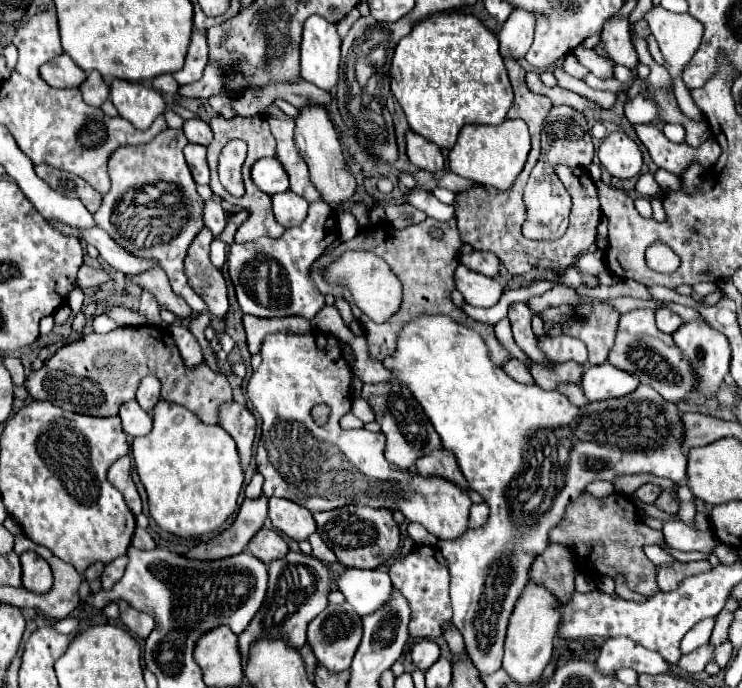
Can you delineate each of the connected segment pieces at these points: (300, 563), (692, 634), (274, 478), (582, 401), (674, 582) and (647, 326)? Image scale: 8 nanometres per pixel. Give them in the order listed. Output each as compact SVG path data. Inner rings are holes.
M290 551L282 559L274 559L268 565L270 581L268 581L268 593L260 607L260 611L254 615L246 631L238 637L240 641L240 653L244 659L248 659L248 649L254 641L262 637L284 637L284 641L292 649L300 649L306 643L306 625L326 609L328 605L328 593L332 587L332 575L324 563L320 563L316 557L294 553Z
M702 619L698 621L682 639L682 653L690 653L702 645L708 643L710 635L712 635L712 629L714 629L714 619Z
M272 333L266 335L260 345L262 365L248 381L248 399L252 399L254 409L262 419L262 435L256 447L256 465L264 475L264 495L266 497L284 497L296 501L298 505L316 511L330 511L342 505L368 505L368 507L384 507L384 509L400 509L408 521L416 521L428 529L438 539L458 539L468 529L468 511L470 497L464 489L450 485L440 477L418 477L418 473L402 471L390 465L384 457L384 435L370 433L366 429L344 431L340 427L340 412L348 412L352 407L350 379L352 371L342 355L340 341L332 333ZM314 405L328 405L330 417L324 425L318 425L310 411Z
M562 383L560 387L558 387L558 391L562 391L572 403L576 403L578 407L582 407L582 405L586 405L588 401L586 401L586 395L582 393L582 389L578 387L578 385L574 385L574 383Z
M676 561L674 565L658 565L656 567L656 581L658 581L660 591L672 591L678 587L678 583L684 577L704 573L704 571L710 571L708 561L692 561L688 563Z
M636 309L636 311L624 313L620 317L616 343L610 351L608 361L612 365L616 365L618 369L624 369L624 371L636 375L640 379L640 383L654 387L668 401L684 401L692 393L694 383L696 383L692 367L682 357L678 347L672 343L668 345L662 339L662 335L654 323L654 311L650 311L650 309Z

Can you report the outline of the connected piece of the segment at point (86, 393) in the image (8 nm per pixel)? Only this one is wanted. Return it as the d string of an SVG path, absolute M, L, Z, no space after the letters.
M152 325L120 327L106 335L98 335L98 333L84 335L80 341L66 345L56 355L52 355L42 369L30 371L24 387L28 389L30 397L36 401L50 401L66 411L72 411L72 413L110 417L110 415L118 415L118 409L122 403L134 399L136 387L144 375L156 375L162 383L162 399L190 409L202 423L218 423L218 407L226 401L232 401L232 387L230 387L226 375L216 373L206 363L198 365L194 371L186 369L168 329L152 327Z

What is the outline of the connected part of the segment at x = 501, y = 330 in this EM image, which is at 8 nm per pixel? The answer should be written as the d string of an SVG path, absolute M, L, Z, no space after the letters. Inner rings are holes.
M504 318L494 326L494 331L497 339L504 345L505 349L519 361L521 361L527 369L530 366L530 359L527 355L516 345L511 326L508 318Z

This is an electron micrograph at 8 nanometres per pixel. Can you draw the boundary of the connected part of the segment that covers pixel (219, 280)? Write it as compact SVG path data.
M206 225L194 237L194 245L190 245L190 253L186 253L186 277L190 287L208 303L208 311L216 317L224 317L228 311L226 283L222 273L210 263L210 243L212 233Z

